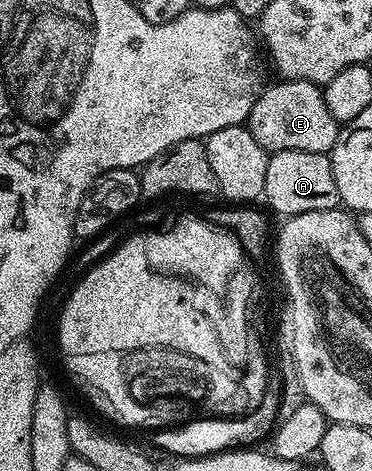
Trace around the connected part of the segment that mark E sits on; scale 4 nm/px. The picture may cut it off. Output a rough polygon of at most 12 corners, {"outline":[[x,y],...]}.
{"outline":[[270,83],[247,127],[272,154],[332,153],[339,125],[324,91]]}

